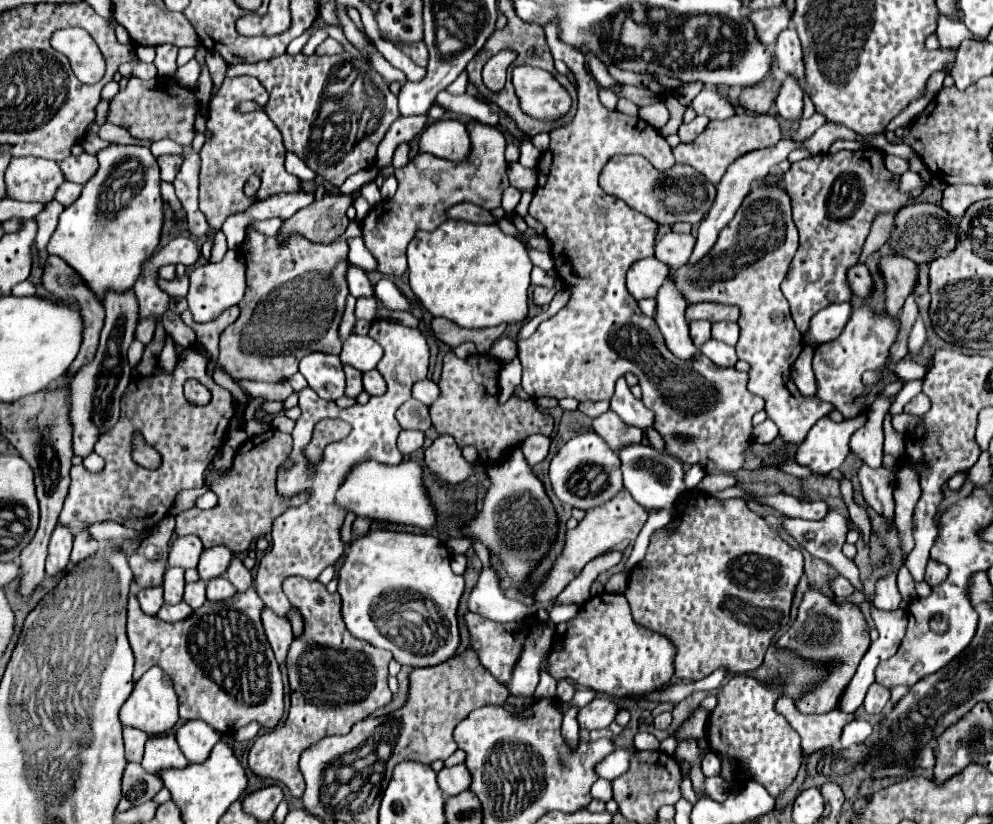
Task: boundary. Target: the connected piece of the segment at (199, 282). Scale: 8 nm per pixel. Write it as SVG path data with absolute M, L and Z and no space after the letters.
M227 250L221 262L199 266L189 274L189 291L186 300L189 302L193 320L201 324L215 320L223 310L227 310L233 304L239 304L243 292L245 292L245 260L241 260L241 254L237 250L235 252Z

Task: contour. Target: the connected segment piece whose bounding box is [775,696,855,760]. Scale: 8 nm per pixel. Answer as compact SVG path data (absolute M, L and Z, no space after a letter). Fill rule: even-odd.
M781 696L781 700L777 700L775 710L783 714L800 735L803 760L807 760L817 750L825 750L829 746L837 748L843 726L855 718L853 714L847 714L839 708L827 714L801 714L797 712L793 700L787 696Z

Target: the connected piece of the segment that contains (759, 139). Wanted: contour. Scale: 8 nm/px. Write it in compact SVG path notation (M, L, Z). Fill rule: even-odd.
M741 114L741 116L733 116L729 120L711 120L709 126L693 142L679 144L677 148L673 148L673 156L675 156L675 162L697 168L711 184L719 184L719 180L723 178L729 164L733 164L739 156L753 152L753 150L775 146L779 140L781 140L781 128L779 128L779 122L775 116Z

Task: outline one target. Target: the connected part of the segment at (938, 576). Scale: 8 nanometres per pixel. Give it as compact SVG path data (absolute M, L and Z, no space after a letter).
M929 560L929 564L927 564L927 570L925 570L925 582L927 582L929 586L941 584L941 582L947 578L947 574L949 574L947 566L943 566L943 564L935 562L935 560Z

